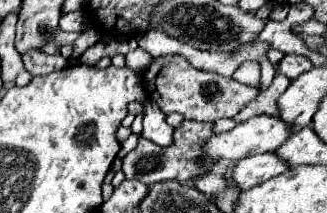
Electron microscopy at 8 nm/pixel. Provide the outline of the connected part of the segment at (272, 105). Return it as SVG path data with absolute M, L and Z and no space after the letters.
M275 75L273 83L267 87L267 89L261 89L259 97L255 97L255 101L251 101L249 105L245 105L239 115L235 115L233 119L235 121L247 121L255 115L261 115L261 113L269 113L269 115L277 115L279 113L279 107L277 107L277 99L283 95L283 91L287 89L287 85L291 85L291 81L283 75Z

